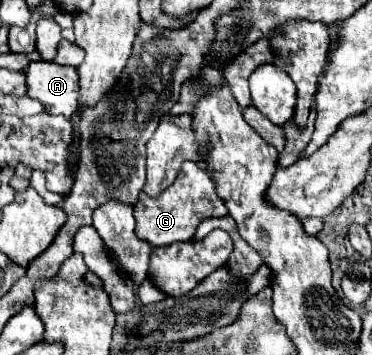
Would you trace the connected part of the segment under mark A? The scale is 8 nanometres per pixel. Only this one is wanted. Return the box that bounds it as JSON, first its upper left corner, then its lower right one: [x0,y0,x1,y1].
[27,62,79,118]

